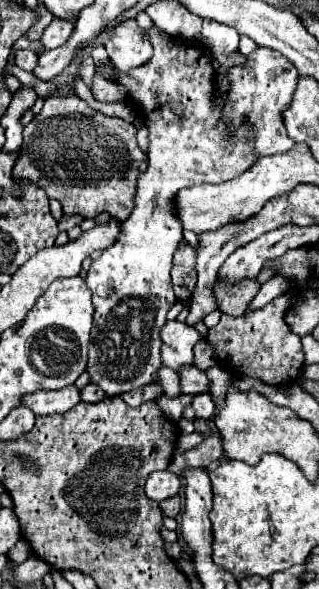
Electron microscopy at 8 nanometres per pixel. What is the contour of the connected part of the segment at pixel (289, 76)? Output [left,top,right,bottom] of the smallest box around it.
[224,46,298,158]

